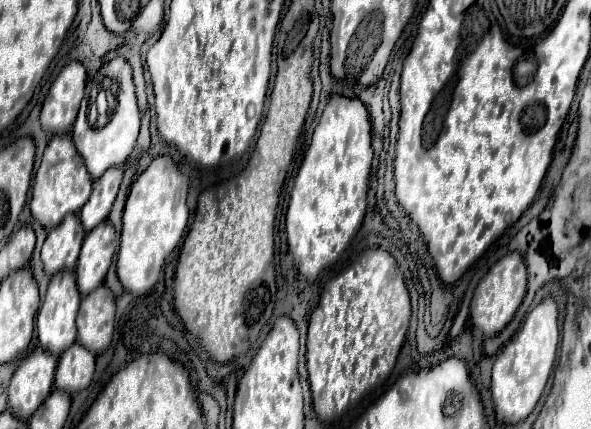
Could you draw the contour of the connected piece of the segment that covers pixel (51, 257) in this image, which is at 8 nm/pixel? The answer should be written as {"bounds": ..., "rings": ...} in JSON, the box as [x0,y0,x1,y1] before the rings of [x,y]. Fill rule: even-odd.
{"bounds":[41,214,85,274],"rings":[[[75,214],[65,216],[65,220],[55,226],[41,250],[41,262],[47,274],[57,274],[61,268],[75,270],[77,256],[81,250],[81,242],[85,238],[85,230]]]}

